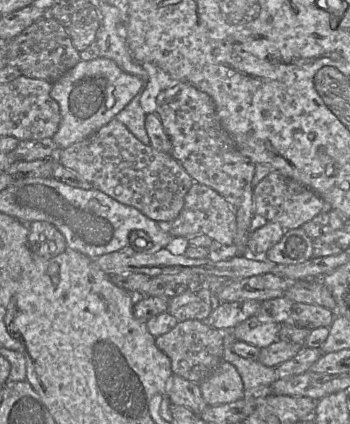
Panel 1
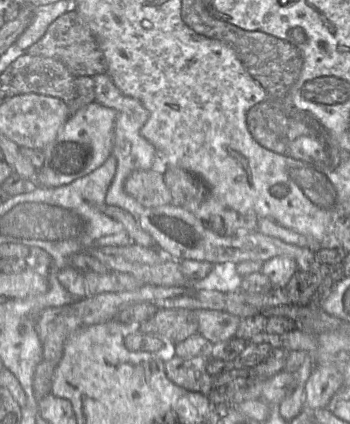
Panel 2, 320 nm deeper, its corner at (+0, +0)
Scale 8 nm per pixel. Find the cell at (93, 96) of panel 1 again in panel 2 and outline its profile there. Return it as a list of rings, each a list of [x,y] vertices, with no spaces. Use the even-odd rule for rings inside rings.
[[[96,101],[72,113],[54,140],[42,149],[44,164],[38,170],[38,186],[67,185],[102,165],[111,155],[115,121],[116,111]]]

